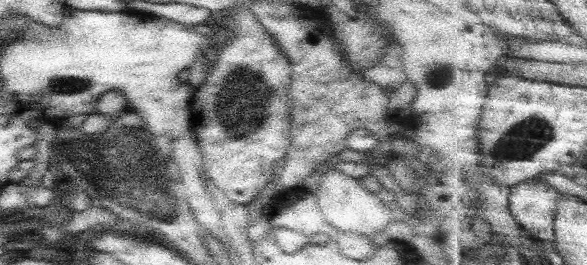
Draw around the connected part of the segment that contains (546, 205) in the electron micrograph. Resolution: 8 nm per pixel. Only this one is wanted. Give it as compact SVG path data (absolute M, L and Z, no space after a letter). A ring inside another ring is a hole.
M539 180L511 188L510 210L517 224L536 240L554 242L554 222L564 195Z

